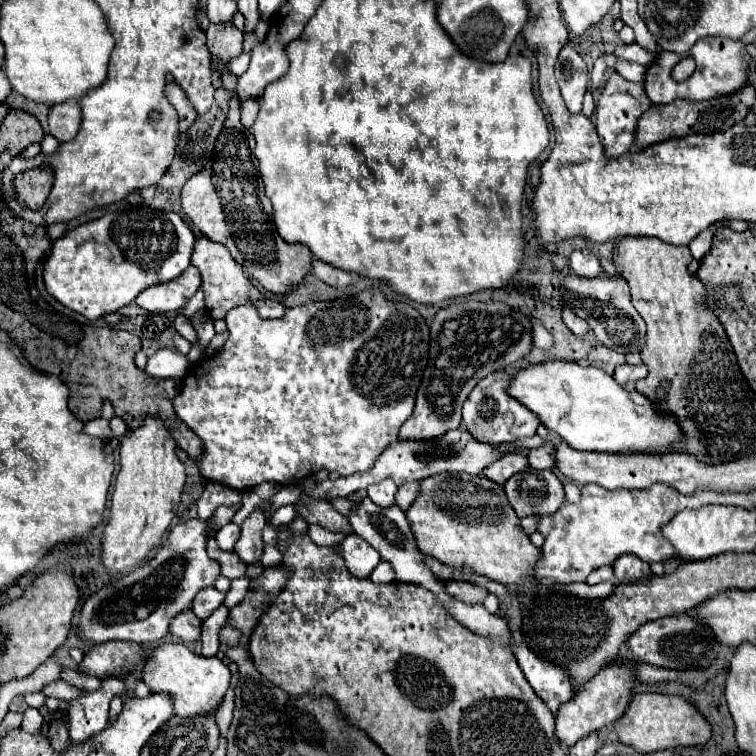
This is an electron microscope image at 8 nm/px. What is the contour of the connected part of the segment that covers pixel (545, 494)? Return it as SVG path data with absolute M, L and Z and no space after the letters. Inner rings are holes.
M529 467L509 477L503 489L517 517L551 515L561 507L565 499L563 483L551 469L539 471Z

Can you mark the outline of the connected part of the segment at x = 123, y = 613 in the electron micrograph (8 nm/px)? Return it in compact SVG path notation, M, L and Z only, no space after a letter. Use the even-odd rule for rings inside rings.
M189 519L171 529L165 545L143 567L123 579L93 593L81 611L79 637L83 641L159 641L169 631L169 621L175 613L191 607L199 589L211 587L221 573L221 565L205 551L205 523Z

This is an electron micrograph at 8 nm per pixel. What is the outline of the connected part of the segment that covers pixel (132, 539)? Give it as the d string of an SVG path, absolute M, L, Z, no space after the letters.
M155 419L127 433L119 453L121 469L115 479L109 521L103 529L101 563L111 573L129 573L161 543L163 533L171 525L175 517L175 497L181 497L185 485L185 467L175 455L175 441Z

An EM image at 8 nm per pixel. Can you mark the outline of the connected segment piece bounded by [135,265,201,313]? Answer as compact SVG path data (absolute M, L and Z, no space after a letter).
M193 265L179 275L175 281L163 283L163 285L153 285L151 289L145 289L139 293L135 303L149 311L149 313L167 313L167 311L177 311L185 307L185 303L195 295L195 291L201 287L201 273Z

